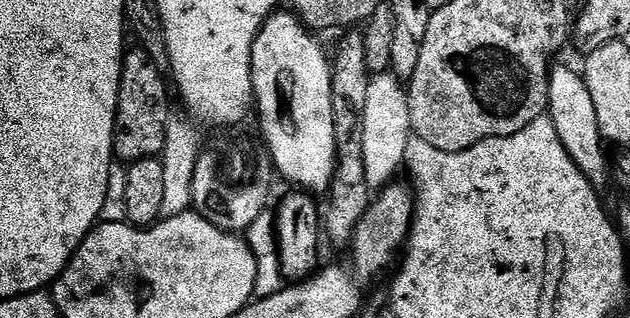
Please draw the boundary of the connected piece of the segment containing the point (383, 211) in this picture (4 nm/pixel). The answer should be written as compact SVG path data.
M390 183L378 190L357 227L354 241L349 246L350 252L352 251L351 261L355 264L355 273L359 277L371 277L374 273L385 272L391 264L394 266L397 254L407 244L407 236L411 233L411 220L415 217L415 195L406 184L397 184Z

